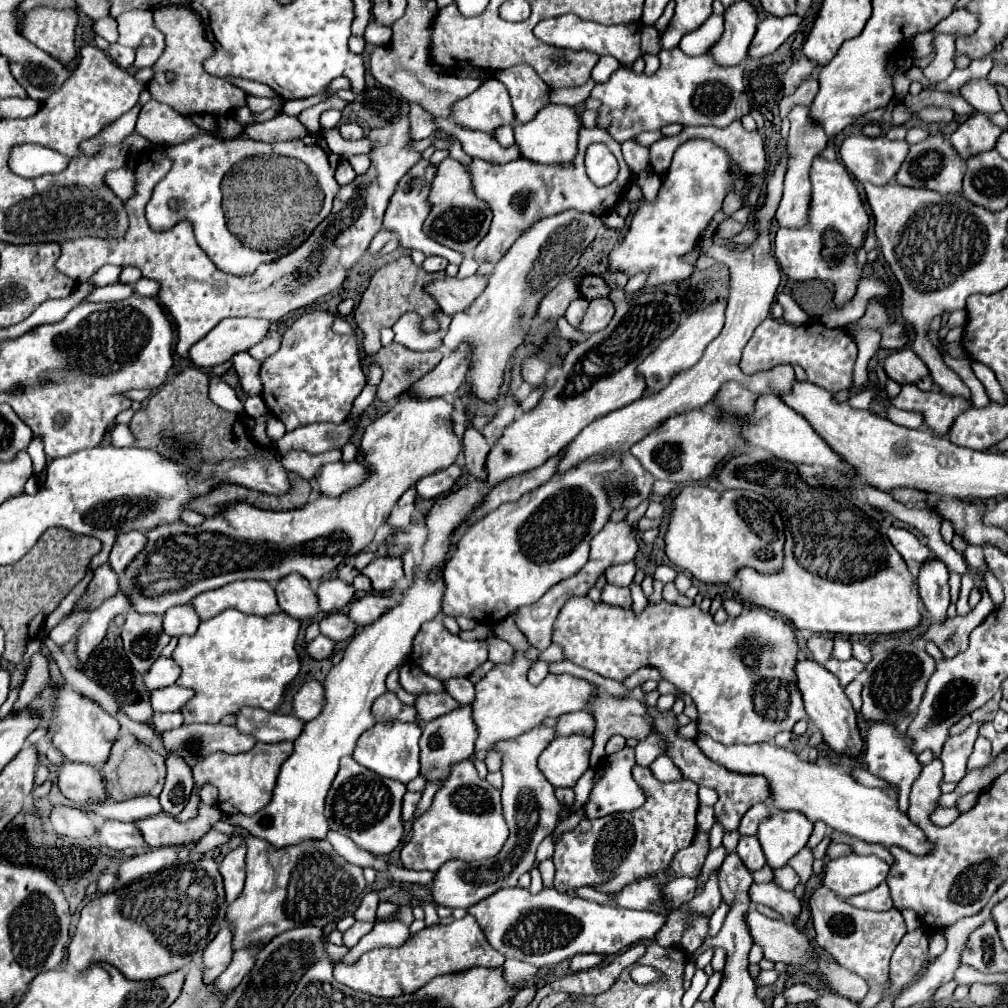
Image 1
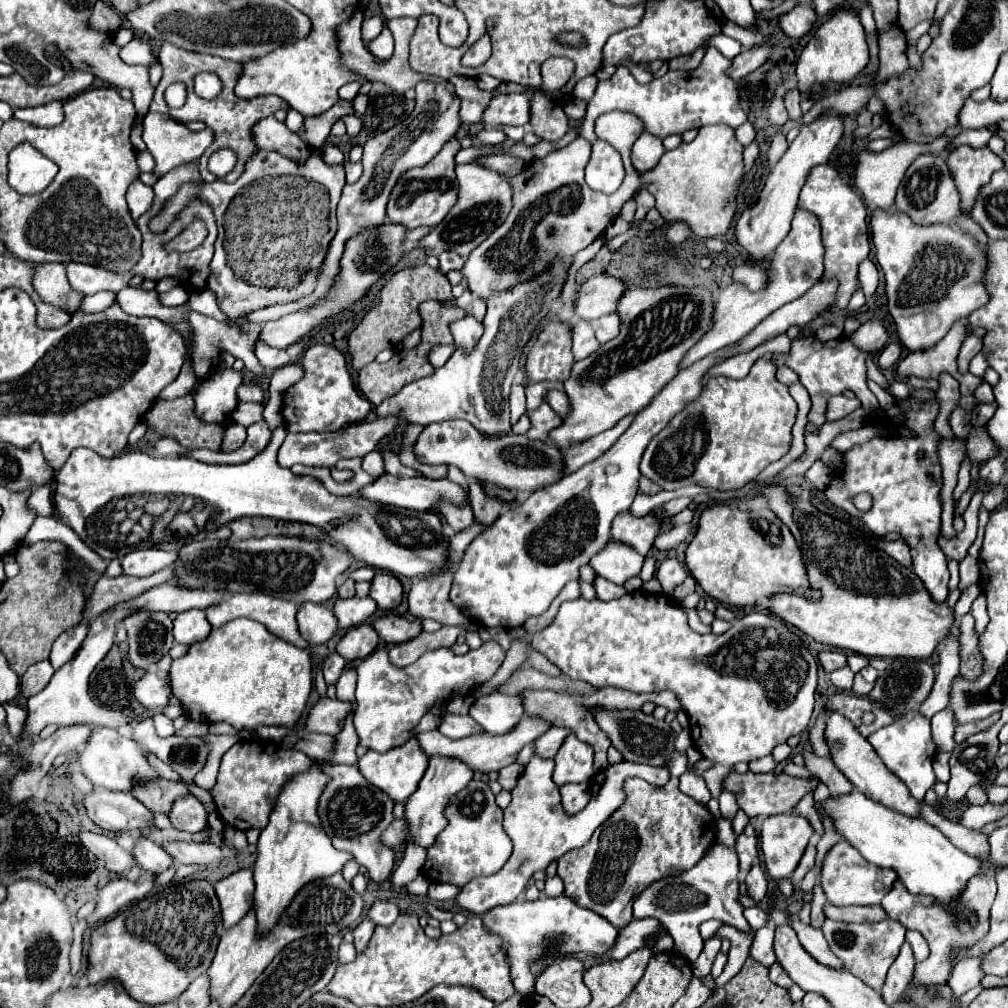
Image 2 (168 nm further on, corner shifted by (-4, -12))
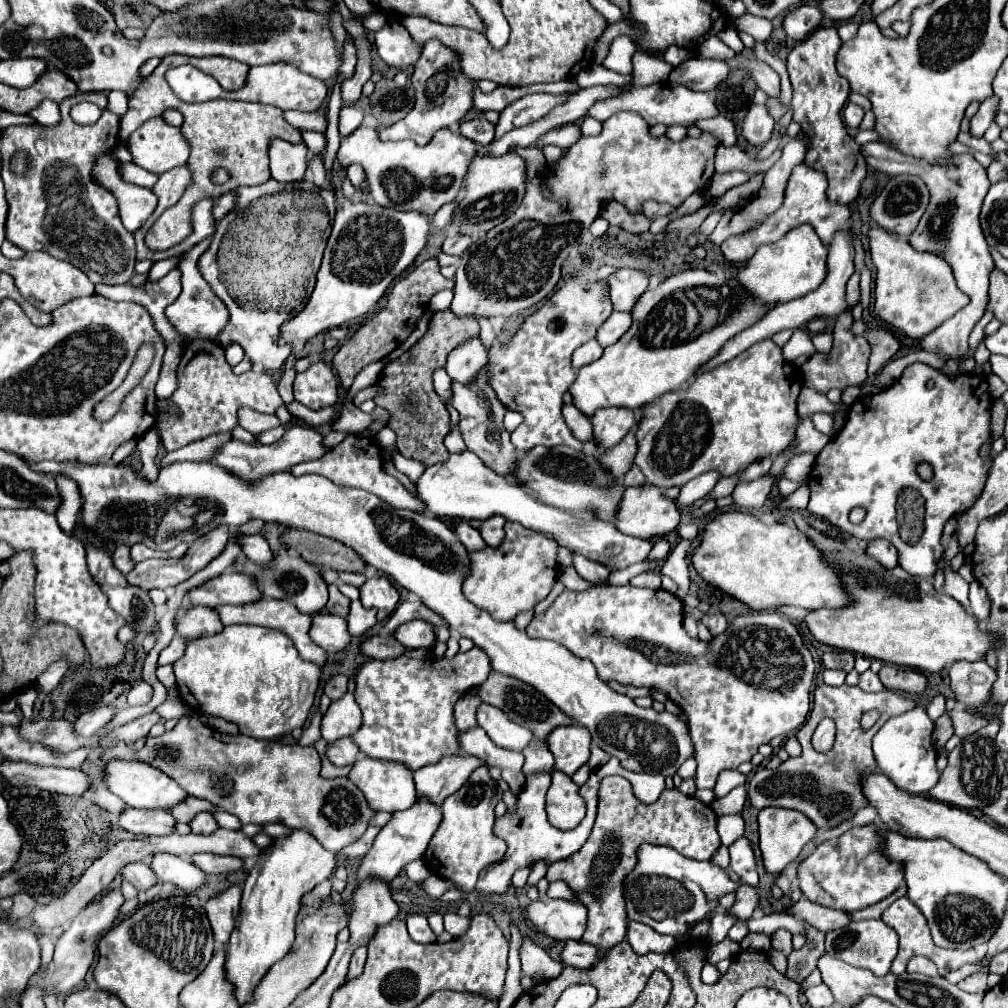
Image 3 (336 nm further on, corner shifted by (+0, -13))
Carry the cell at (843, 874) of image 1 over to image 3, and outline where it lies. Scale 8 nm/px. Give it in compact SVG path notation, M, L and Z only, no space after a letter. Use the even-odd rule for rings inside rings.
M868 823L818 845L816 851L798 865L798 881L804 897L812 903L852 913L894 893L904 881L904 867L882 853L884 831L886 827L882 823Z

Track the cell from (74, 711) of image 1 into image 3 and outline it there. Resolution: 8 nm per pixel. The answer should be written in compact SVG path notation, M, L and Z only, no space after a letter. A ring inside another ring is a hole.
M110 761L106 765L106 777L104 777L108 789L112 793L116 793L124 803L128 803L130 807L138 807L138 809L172 809L174 805L178 805L180 801L184 801L188 795L184 793L184 789L180 789L180 785L176 785L176 781L172 781L168 775L160 773L160 769L154 769L148 763L140 763L140 761Z

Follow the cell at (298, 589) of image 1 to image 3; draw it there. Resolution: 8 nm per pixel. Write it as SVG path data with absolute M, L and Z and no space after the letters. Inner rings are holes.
M318 613L312 617L310 637L326 653L338 653L338 651L344 651L348 647L352 635L348 633L346 619L330 615L330 613L328 615Z

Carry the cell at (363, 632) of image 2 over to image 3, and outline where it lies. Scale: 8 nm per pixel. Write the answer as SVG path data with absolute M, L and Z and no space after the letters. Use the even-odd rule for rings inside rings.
M374 635L362 643L362 655L370 659L396 659L402 657L406 647L402 647L392 635Z

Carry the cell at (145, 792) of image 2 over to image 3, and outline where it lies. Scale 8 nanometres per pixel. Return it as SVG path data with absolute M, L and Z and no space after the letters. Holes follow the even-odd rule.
M188 797L188 799L184 799L180 805L176 805L174 809L170 809L170 813L172 813L180 823L192 821L192 817L194 817L196 813L202 813L202 811L206 811L206 813L216 813L218 809L216 809L216 805L212 805L212 803L208 803L208 801L202 801L202 799L196 799L196 797Z

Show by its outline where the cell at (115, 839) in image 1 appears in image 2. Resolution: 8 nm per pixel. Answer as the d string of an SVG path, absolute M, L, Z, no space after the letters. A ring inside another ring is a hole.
M140 836L136 840L136 844L132 846L132 856L136 860L136 864L142 868L142 870L148 870L148 872L154 872L154 874L160 874L164 872L174 860L166 854L166 850L158 844L154 844L152 840L148 840L146 836Z

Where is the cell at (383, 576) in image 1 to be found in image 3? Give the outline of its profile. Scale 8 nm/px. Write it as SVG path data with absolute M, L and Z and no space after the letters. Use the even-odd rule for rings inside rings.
M374 577L366 579L366 583L360 587L360 601L364 607L376 607L378 619L388 619L392 611L398 605L398 591L386 577Z

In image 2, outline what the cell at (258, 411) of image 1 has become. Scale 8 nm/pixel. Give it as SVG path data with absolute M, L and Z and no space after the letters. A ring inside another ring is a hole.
M256 422L247 428L247 438L240 448L230 453L214 452L209 449L189 450L185 457L195 458L196 460L208 464L242 464L256 456L262 448L268 444L272 432L268 430L266 422Z

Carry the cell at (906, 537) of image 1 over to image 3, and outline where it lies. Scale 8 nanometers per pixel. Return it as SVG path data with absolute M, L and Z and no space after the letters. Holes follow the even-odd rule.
M872 539L866 547L866 555L876 559L880 565L884 565L886 569L894 569L898 565L898 551L892 543L884 541L884 539Z

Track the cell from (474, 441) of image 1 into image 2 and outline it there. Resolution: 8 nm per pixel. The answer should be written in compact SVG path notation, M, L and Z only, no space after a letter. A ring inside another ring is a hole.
M478 480L470 482L470 504L472 504L474 518L482 524L492 524L504 512L500 498L490 496L486 492L484 484L478 482Z

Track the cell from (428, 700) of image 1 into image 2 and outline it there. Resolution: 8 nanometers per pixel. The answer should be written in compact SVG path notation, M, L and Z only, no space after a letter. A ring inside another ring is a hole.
M444 714L440 718L440 724L438 724L438 732L456 740L456 738L464 738L464 736L470 736L474 732L482 732L480 724L474 726L474 720L470 716L462 716L462 714Z

